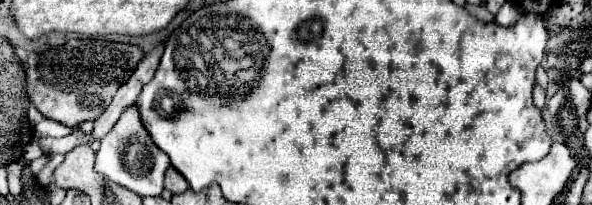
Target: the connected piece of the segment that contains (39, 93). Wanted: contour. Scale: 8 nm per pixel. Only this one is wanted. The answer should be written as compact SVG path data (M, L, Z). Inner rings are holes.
M70 39L62 47L28 53L28 97L44 117L78 127L84 121L94 121L110 105L114 93L134 73L142 55L142 49L136 45L104 39Z

